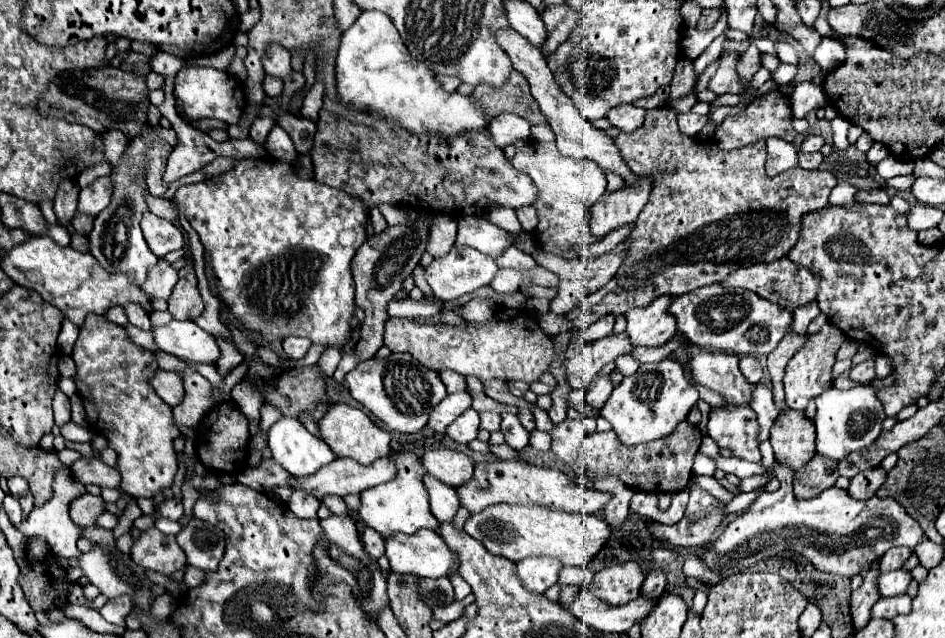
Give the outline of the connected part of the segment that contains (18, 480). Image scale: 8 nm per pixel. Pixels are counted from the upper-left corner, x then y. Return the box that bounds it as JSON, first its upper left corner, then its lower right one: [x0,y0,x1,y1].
[7,477,29,496]

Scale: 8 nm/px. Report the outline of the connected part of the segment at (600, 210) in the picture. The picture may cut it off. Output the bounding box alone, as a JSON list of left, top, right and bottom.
[590,176,652,238]

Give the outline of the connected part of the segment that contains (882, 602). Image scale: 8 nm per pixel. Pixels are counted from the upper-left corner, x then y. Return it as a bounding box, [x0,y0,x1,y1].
[872,594,912,620]

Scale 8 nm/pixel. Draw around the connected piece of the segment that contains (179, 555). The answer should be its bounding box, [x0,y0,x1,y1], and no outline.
[132,528,186,576]

